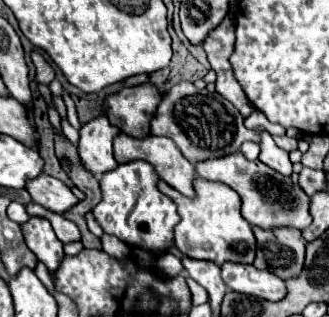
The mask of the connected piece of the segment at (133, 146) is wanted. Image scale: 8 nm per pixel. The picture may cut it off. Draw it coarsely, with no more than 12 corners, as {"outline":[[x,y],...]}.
{"outline":[[168,137],[114,139],[118,163],[154,165],[160,179],[194,197],[194,165]]}

